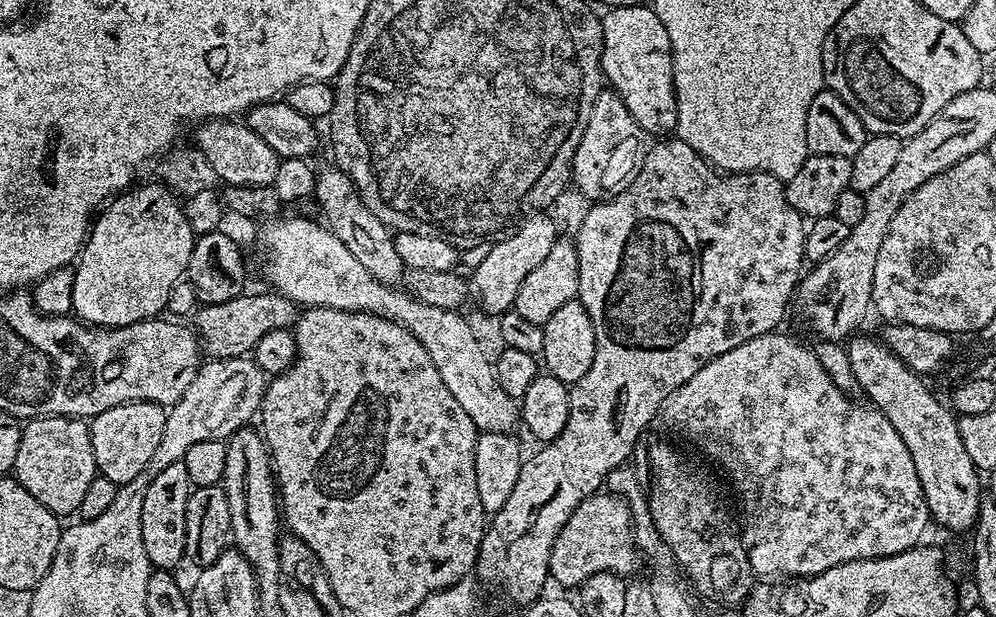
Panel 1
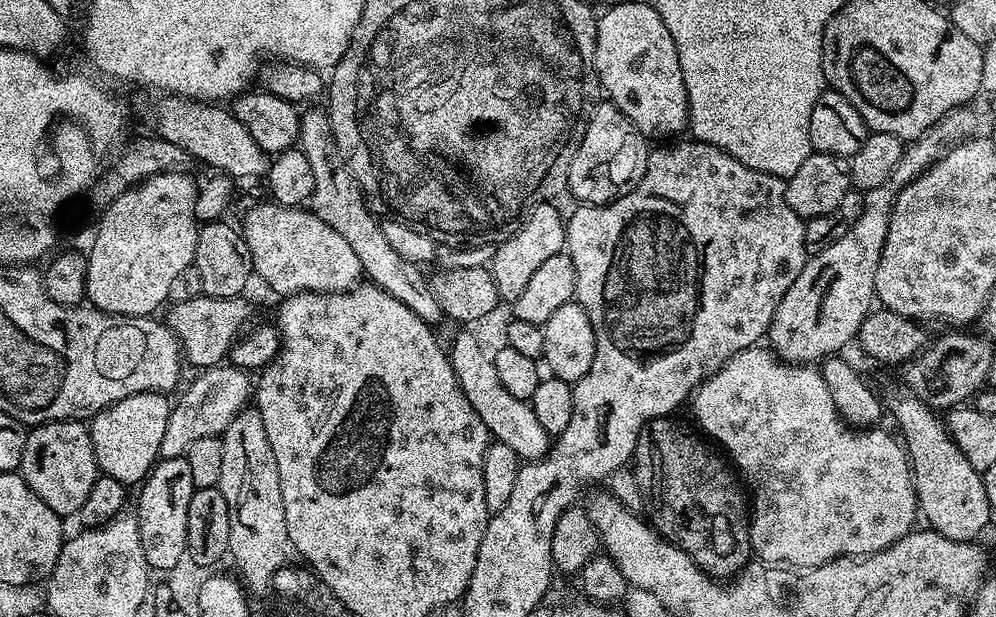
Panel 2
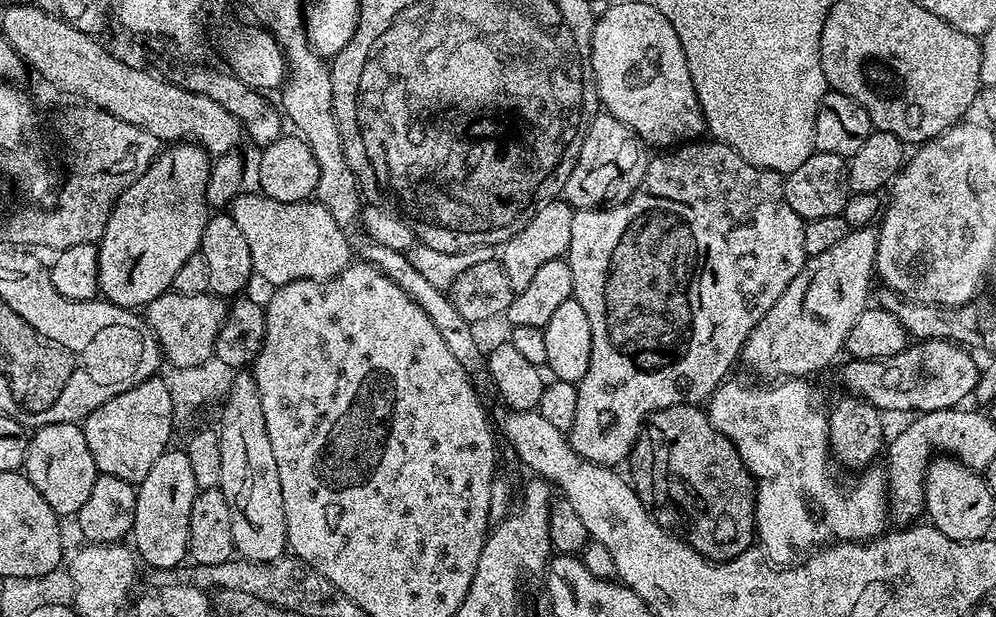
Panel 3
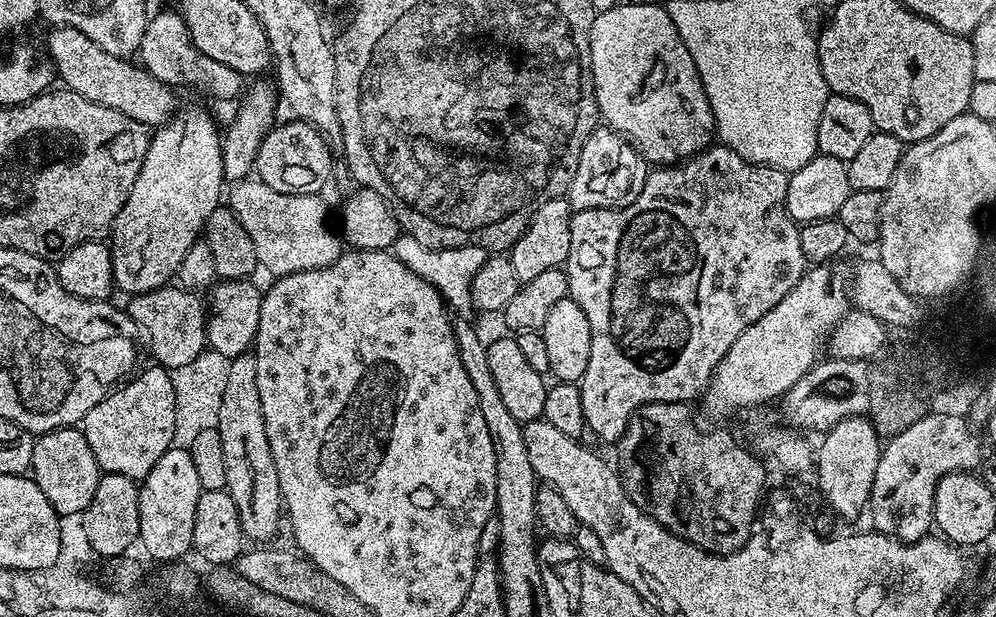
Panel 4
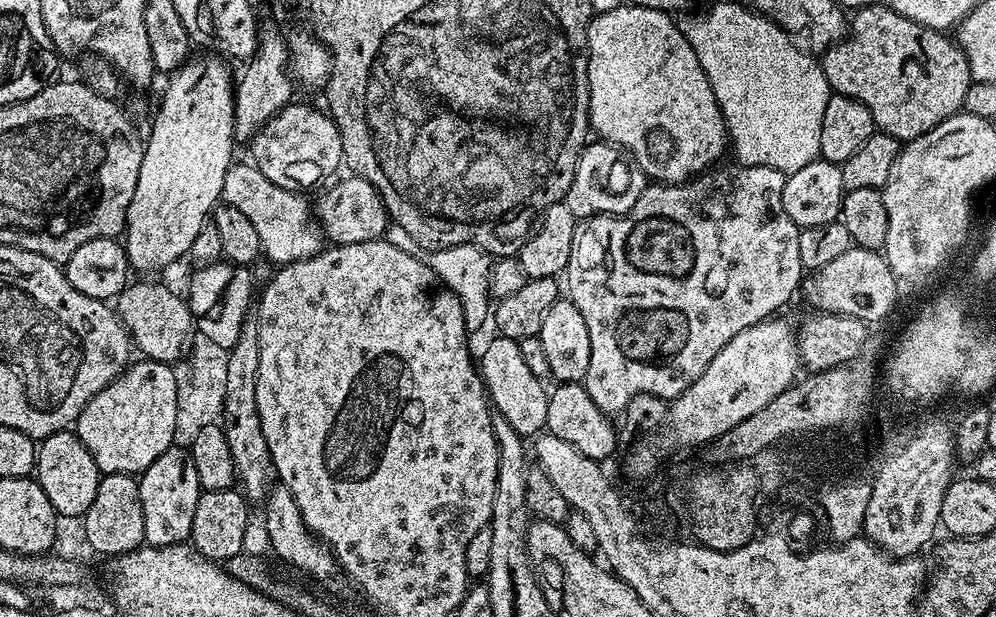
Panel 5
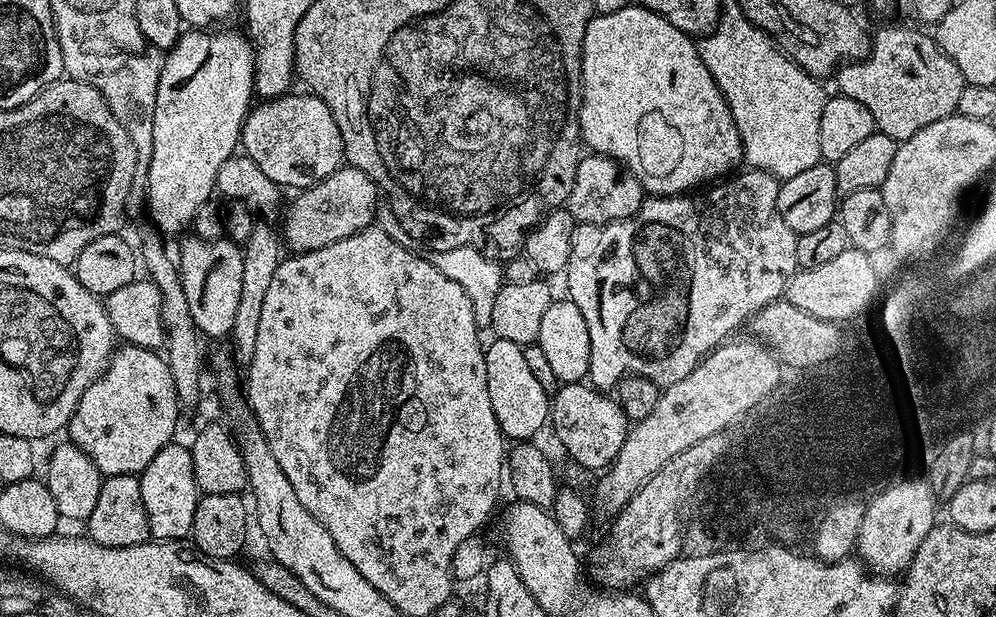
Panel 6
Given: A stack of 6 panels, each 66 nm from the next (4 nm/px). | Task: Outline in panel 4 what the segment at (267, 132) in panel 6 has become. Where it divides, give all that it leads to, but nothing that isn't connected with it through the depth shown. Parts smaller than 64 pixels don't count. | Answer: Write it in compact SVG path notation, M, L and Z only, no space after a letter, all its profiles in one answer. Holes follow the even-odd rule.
M288 118L288 121L277 123L266 134L262 146L258 150L258 158L254 169L255 175L266 186L286 194L319 193L320 187L328 180L332 172L332 156L325 139L316 129L304 120Z

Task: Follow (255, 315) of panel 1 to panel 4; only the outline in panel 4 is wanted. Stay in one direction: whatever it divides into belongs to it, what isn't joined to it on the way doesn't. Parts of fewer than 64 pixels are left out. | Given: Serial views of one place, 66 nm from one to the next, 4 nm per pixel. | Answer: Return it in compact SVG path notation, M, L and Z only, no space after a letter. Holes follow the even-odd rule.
M179 286L155 288L131 297L127 302L126 311L133 325L144 331L152 352L156 355L155 363L169 370L178 366L189 365L206 349L206 304L199 300L195 291ZM173 287L173 288L172 288Z

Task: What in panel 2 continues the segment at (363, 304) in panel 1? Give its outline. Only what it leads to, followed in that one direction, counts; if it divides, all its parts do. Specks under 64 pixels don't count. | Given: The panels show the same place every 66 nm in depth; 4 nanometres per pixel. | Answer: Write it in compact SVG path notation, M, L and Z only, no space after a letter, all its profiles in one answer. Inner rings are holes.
M267 203L256 204L245 214L242 235L252 255L253 273L261 276L277 292L277 297L292 296L296 292L346 292L361 283L358 254L354 254L350 245L334 230L330 230L330 226L326 226L326 222L322 222L315 212L304 206ZM460 330L453 338L450 359L470 406L474 406L478 418L482 418L489 437L495 443L505 444L524 462L541 460L548 455L550 437L546 430L542 430L542 426L538 426L538 418L534 418L531 403L514 398L514 394L510 394L510 390L498 382L498 370L494 370L492 357L477 345L477 340L469 330Z

